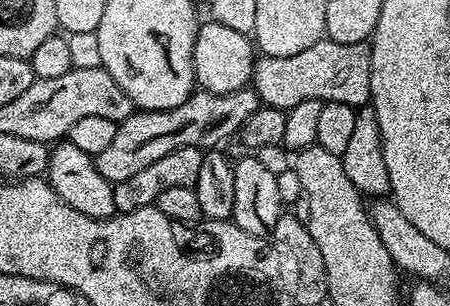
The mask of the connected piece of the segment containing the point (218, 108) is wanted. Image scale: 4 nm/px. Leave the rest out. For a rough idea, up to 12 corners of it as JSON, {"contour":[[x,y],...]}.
{"contour":[[250,86],[134,110],[95,157],[115,185],[171,154],[216,149],[255,114]]}

